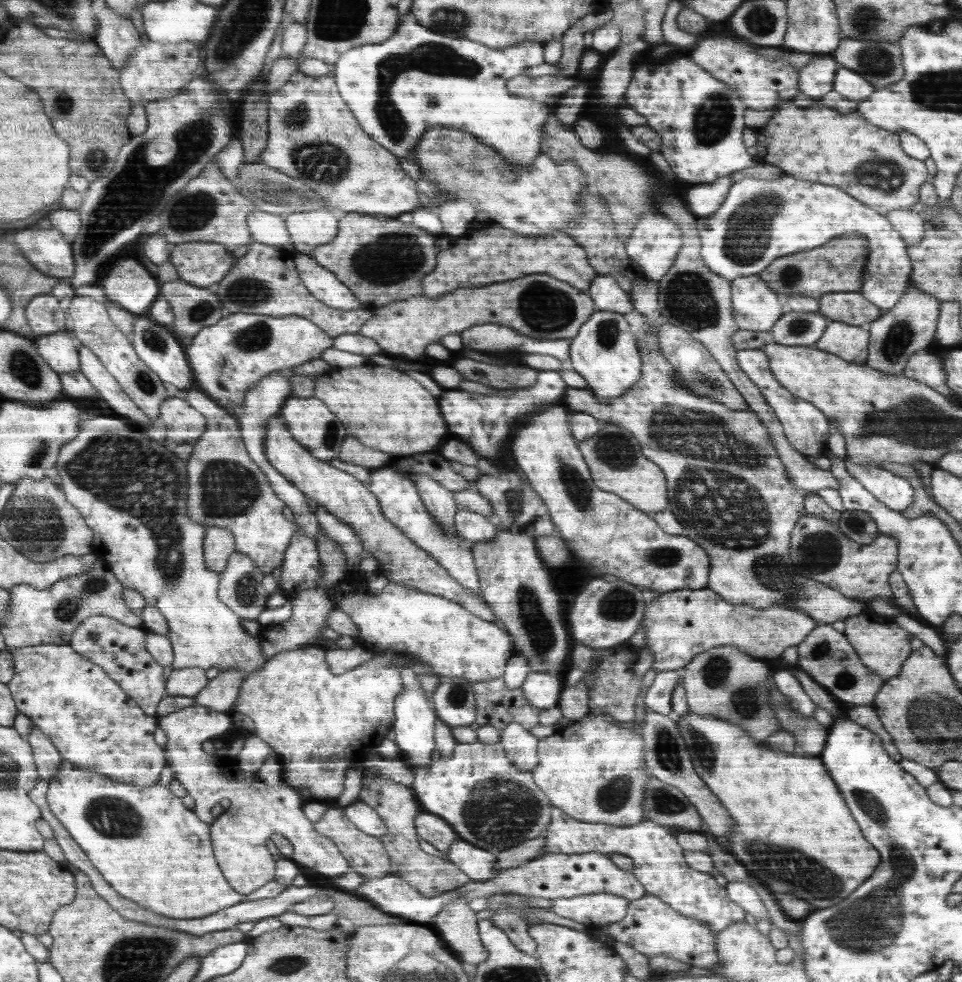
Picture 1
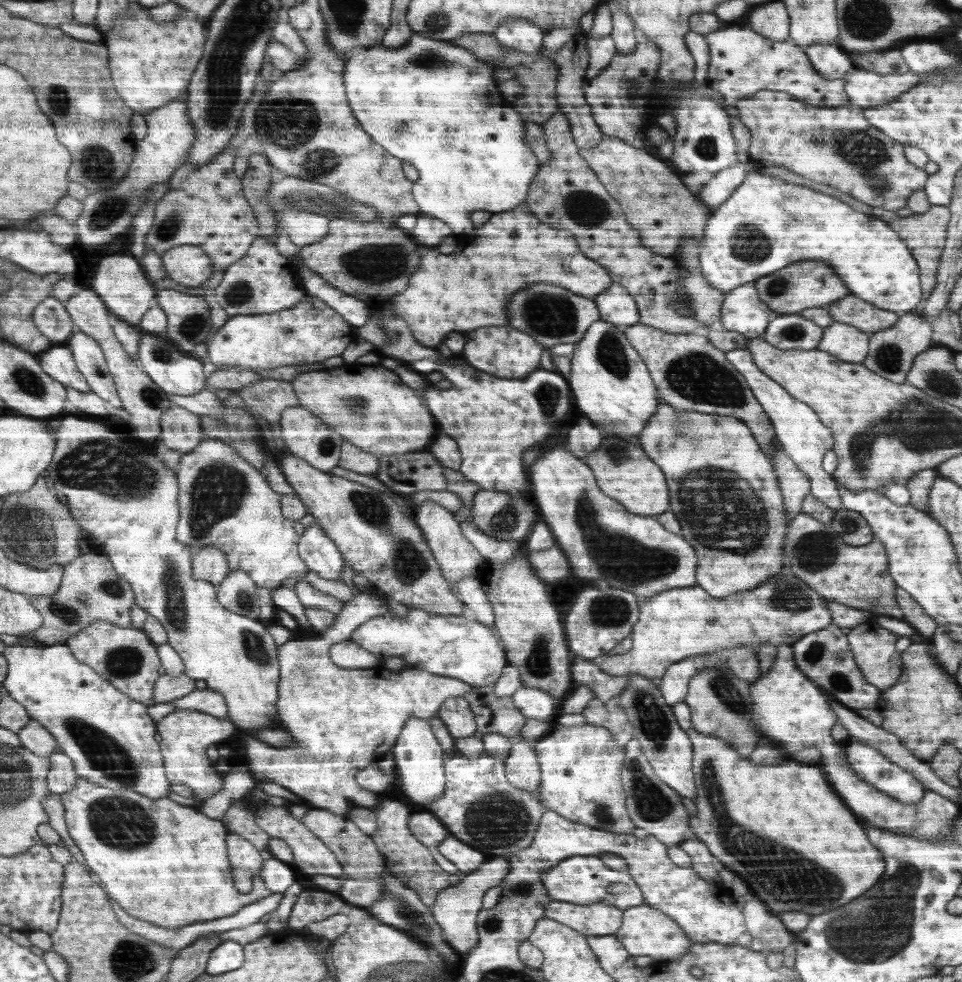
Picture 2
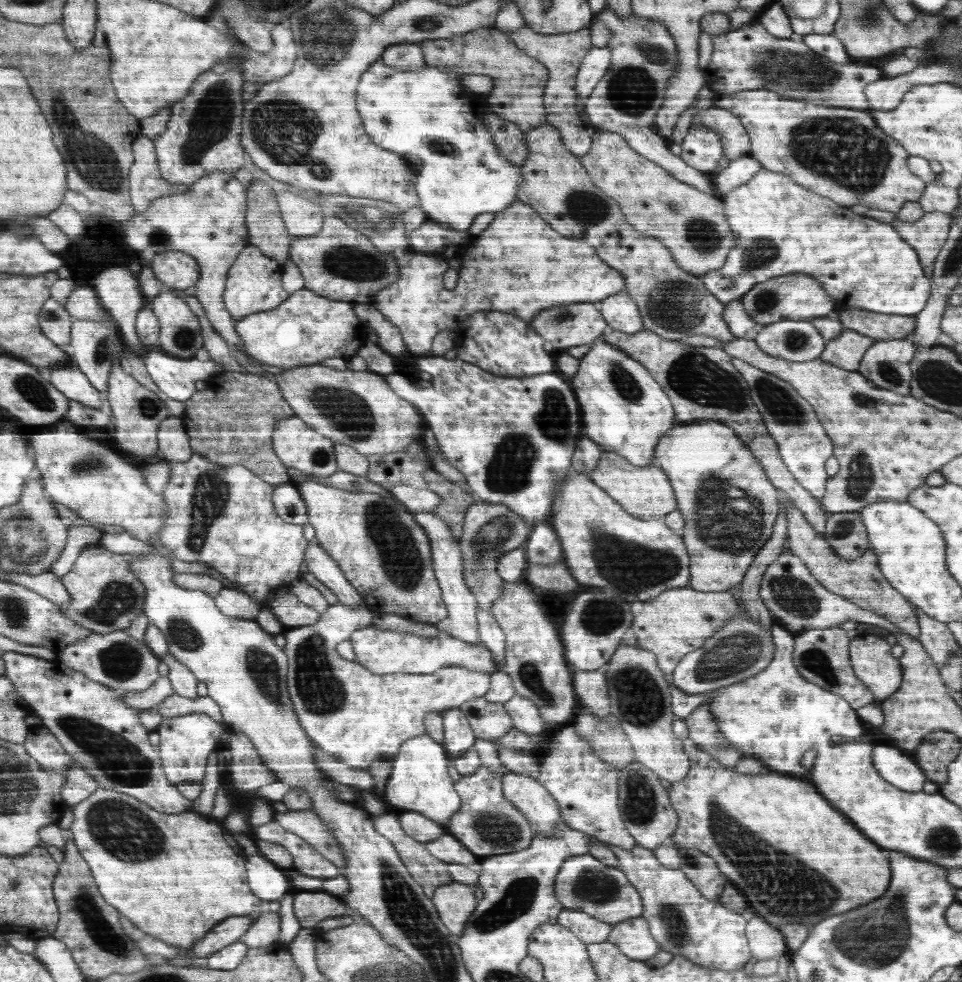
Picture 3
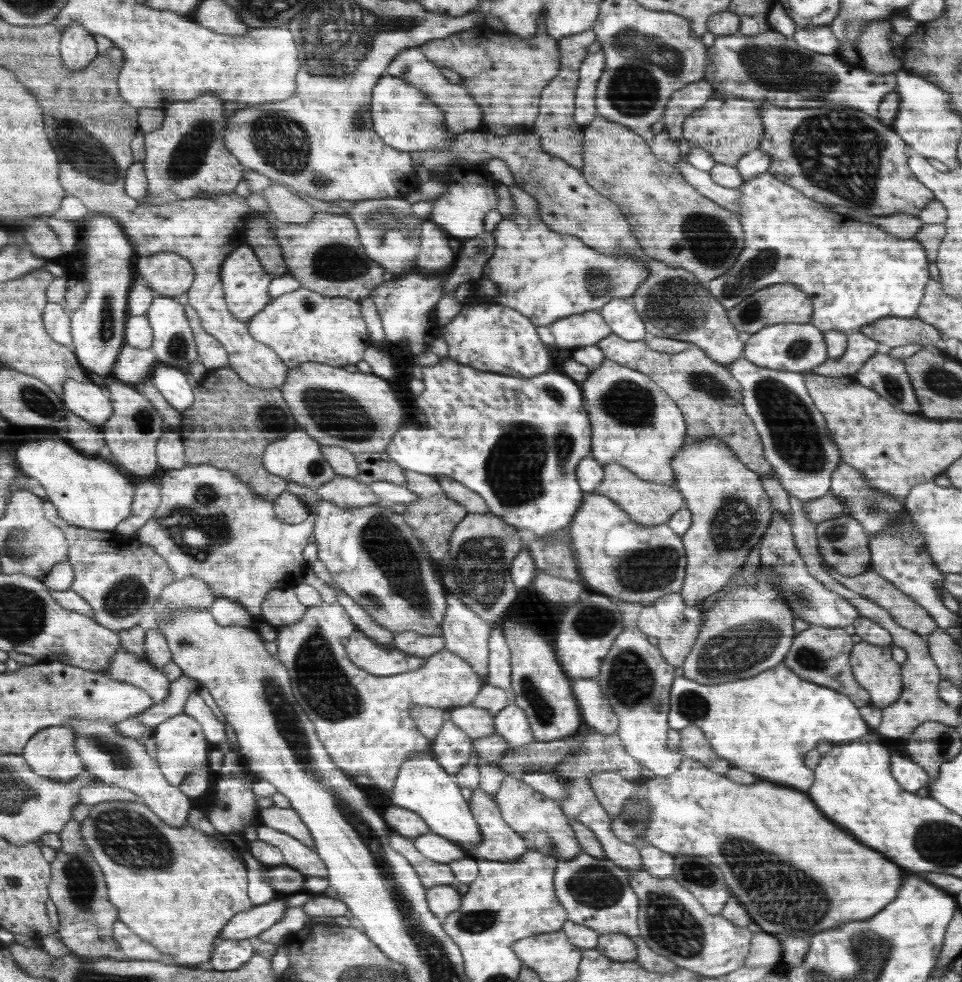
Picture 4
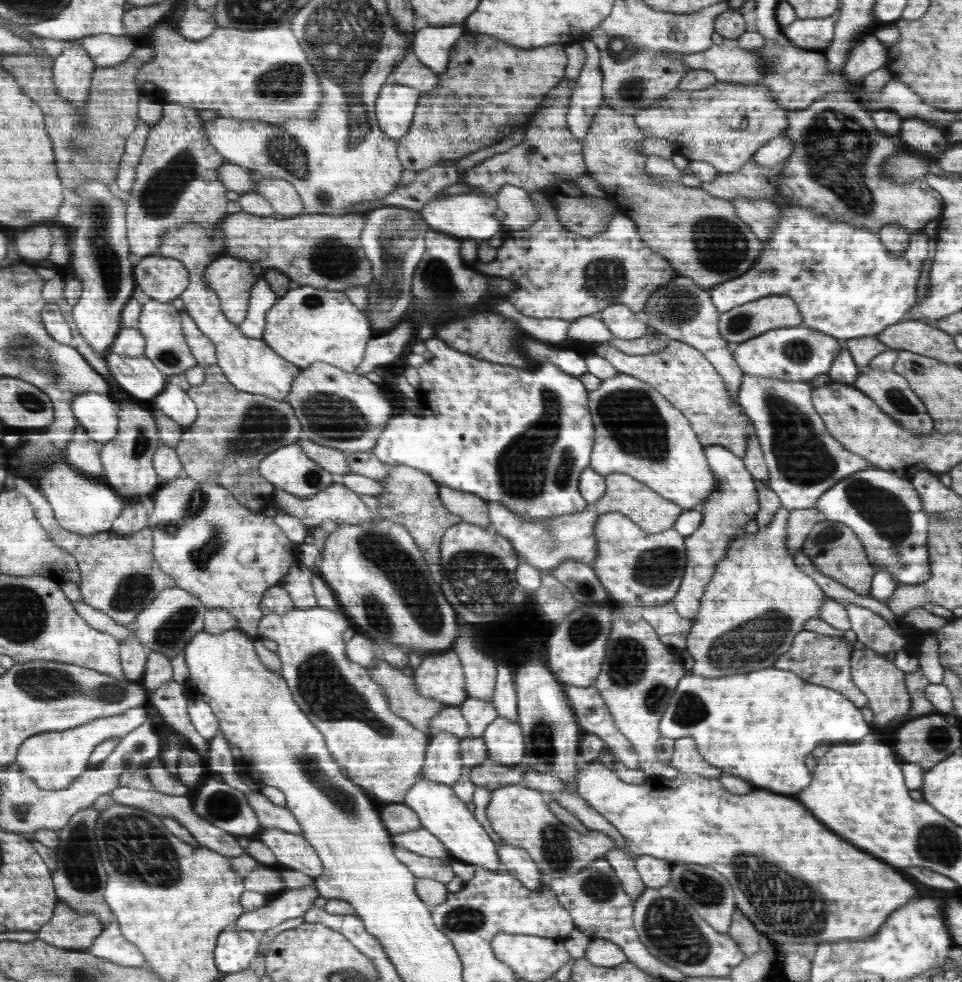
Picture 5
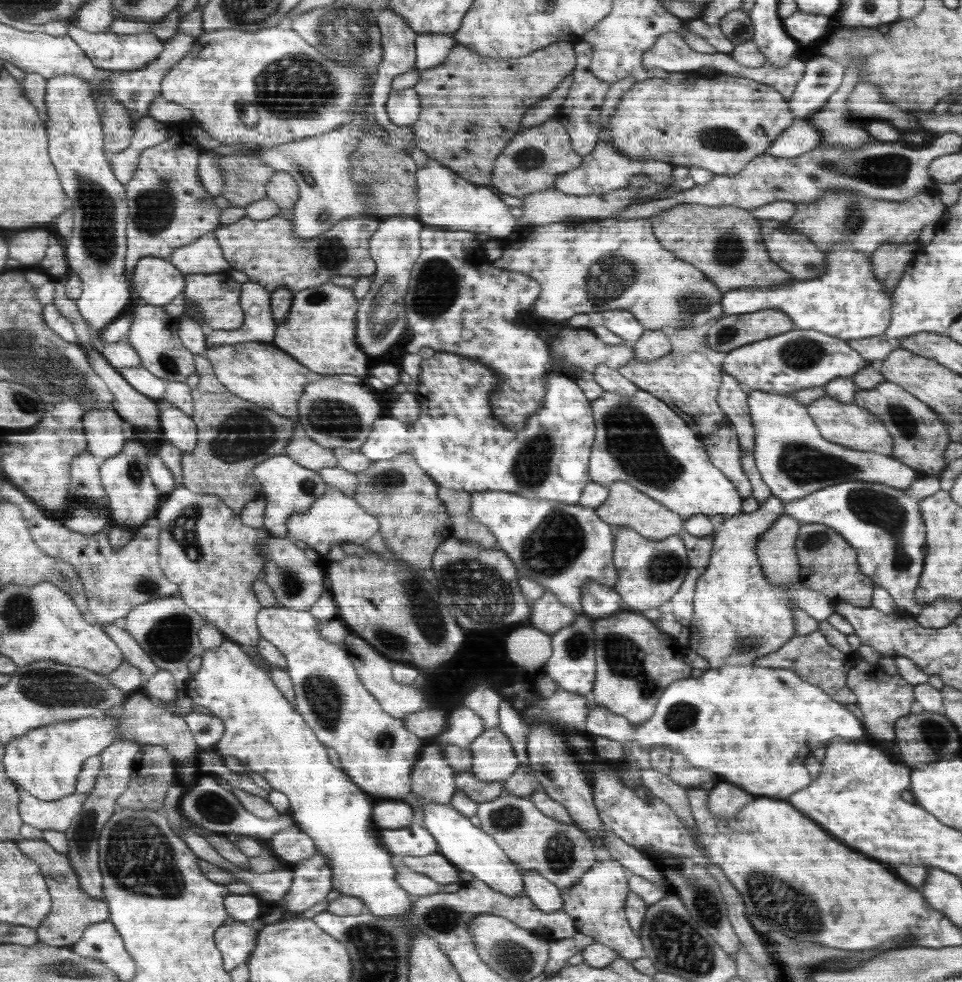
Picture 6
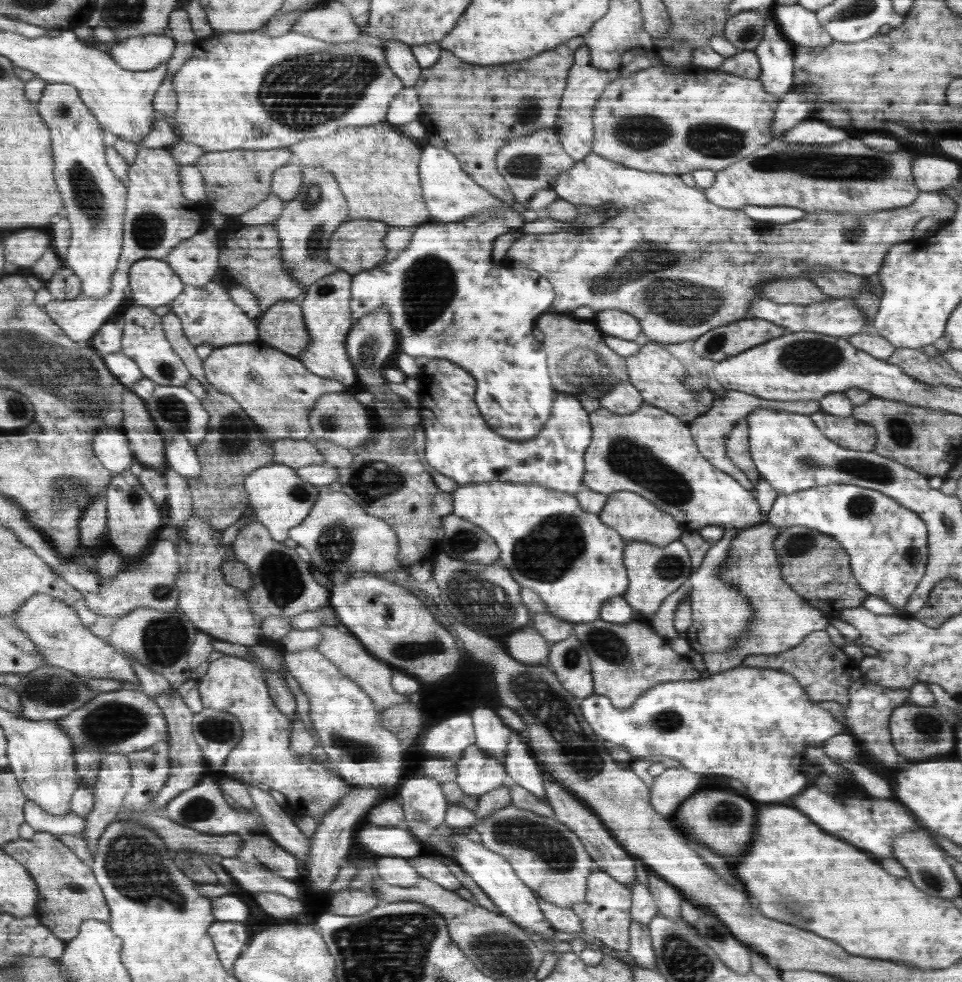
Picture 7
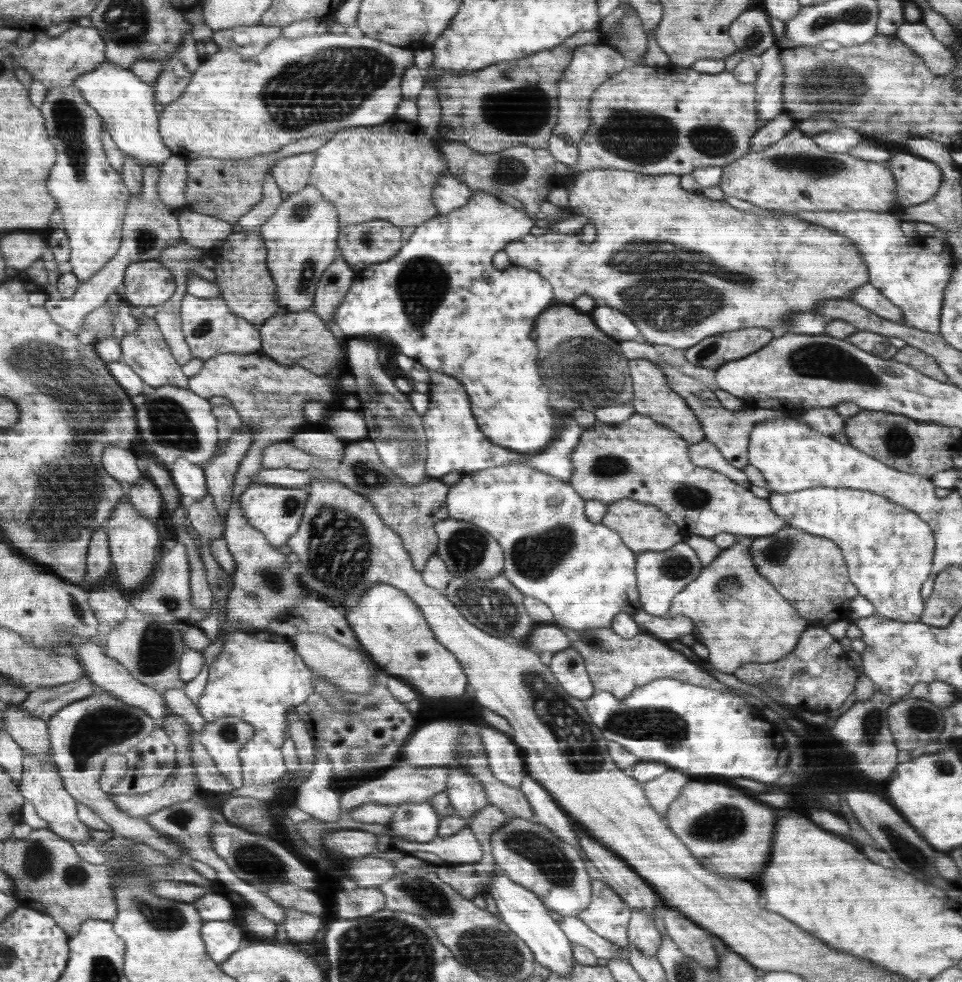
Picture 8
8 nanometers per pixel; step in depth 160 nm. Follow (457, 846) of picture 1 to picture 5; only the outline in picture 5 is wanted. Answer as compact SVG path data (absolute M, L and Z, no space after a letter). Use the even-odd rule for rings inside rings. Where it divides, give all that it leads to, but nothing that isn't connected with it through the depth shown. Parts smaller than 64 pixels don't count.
M423 826L419 830L392 836L392 840L396 842L396 846L402 846L402 848L424 856L451 858L448 850L444 848L444 844Z

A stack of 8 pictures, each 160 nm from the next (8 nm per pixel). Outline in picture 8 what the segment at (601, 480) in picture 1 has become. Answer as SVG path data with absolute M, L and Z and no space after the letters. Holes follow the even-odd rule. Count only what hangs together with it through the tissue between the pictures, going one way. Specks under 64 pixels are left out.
M623 500L607 505L606 514L601 520L604 526L610 527L622 536L623 542L636 554L642 551L663 551L672 549L684 540L685 534L664 511L648 503L634 500Z

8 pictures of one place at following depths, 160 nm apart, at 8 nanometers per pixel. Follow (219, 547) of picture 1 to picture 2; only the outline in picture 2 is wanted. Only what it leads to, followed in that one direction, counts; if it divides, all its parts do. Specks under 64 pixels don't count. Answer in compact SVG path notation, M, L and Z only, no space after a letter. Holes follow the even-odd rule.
M207 546L193 558L193 577L218 586L229 573L228 559L222 549Z

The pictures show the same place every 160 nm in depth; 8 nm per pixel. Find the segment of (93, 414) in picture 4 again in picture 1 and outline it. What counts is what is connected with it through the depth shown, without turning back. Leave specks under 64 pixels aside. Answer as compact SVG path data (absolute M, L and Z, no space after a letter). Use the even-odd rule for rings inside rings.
M67 331L39 335L36 339L40 358L57 373L72 374L80 371L78 349Z

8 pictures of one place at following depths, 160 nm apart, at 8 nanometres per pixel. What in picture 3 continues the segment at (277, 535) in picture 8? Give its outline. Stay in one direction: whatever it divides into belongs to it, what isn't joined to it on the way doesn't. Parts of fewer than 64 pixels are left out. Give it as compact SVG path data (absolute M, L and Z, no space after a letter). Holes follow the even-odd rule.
M295 414L278 422L278 428L273 433L275 451L291 472L303 472L306 475L324 480L339 471L335 444L330 438L326 438L316 429L305 423Z

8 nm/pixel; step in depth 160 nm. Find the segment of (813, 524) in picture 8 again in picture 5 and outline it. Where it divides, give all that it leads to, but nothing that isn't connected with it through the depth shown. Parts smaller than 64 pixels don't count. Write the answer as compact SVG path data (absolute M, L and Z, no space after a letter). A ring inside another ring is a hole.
M868 467L850 474L844 480L838 481L827 490L814 507L825 514L825 520L844 523L849 526L863 543L872 566L882 567L892 575L900 585L919 585L932 577L930 561L930 545L928 544L930 517L923 510L923 496L915 489L909 479L902 478L890 471Z

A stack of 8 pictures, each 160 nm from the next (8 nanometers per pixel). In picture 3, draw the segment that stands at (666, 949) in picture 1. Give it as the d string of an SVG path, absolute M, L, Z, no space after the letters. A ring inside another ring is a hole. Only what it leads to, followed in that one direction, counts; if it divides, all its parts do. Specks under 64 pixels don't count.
M640 915L616 923L607 938L628 958L646 961L661 950L649 928L649 922Z

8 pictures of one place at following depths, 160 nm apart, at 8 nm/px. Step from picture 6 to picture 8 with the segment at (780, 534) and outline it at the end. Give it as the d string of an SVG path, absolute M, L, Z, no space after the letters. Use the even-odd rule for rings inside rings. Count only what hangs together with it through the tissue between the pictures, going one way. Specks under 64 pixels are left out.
M735 542L730 548L723 549L710 565L703 568L698 578L674 598L664 617L674 618L678 615L693 620L694 626L701 632L700 642L708 648L706 660L726 674L733 674L740 666L748 663L779 661L795 650L803 633L811 626L796 606L788 602L772 582L757 571L749 545L742 542Z

